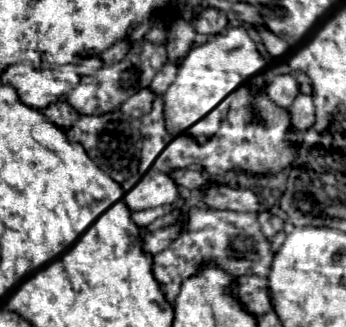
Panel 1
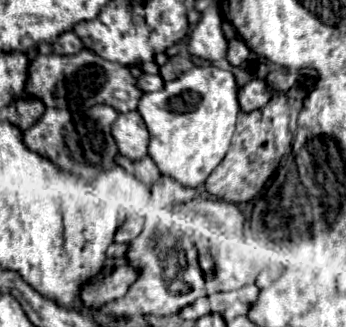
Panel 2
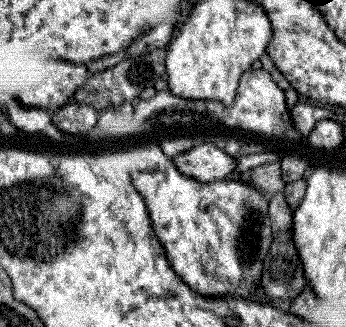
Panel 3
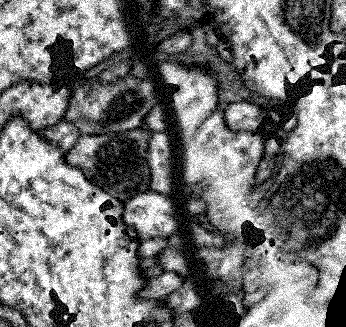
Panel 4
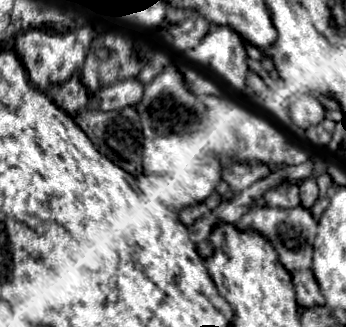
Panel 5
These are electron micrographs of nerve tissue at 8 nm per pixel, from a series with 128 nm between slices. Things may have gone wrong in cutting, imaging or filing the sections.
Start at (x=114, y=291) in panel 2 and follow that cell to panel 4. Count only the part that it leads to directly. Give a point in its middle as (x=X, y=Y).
(x=159, y=288)

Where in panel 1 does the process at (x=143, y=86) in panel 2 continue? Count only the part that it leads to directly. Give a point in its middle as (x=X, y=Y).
(x=140, y=105)

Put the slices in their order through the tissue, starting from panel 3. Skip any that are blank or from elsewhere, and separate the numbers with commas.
3, 5, 1, 4, 2

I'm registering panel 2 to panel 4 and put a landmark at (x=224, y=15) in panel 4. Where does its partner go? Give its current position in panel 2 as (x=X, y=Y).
(x=236, y=4)

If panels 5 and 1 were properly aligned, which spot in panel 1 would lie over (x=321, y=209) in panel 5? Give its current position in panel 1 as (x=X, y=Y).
(x=281, y=232)

